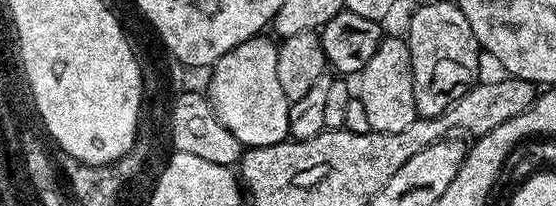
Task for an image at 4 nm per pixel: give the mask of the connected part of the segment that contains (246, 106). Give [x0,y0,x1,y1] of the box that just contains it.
[206,34,289,148]

